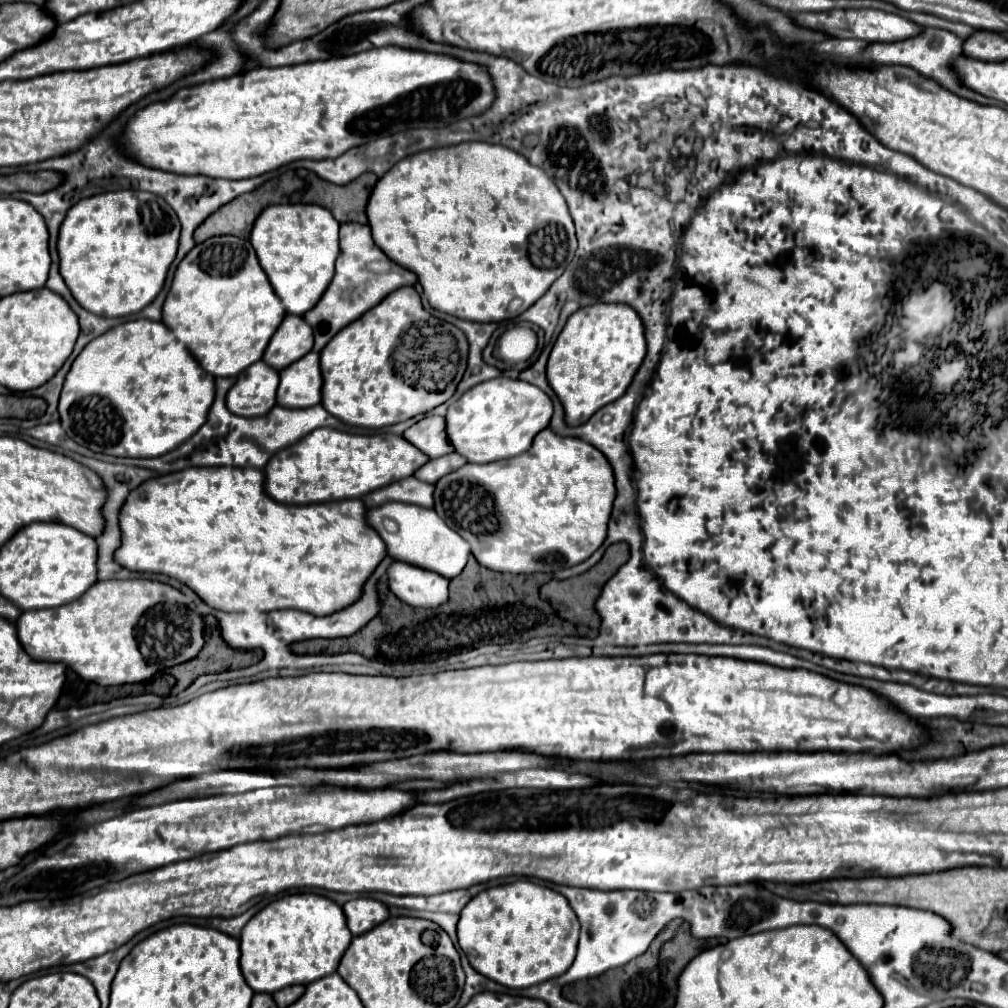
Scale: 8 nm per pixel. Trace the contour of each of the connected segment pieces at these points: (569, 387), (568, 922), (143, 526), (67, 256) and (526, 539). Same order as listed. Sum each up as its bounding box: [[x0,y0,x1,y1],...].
[[546,304,646,426],[458,880,578,988],[114,468,386,616],[58,190,180,316],[434,428,614,574]]

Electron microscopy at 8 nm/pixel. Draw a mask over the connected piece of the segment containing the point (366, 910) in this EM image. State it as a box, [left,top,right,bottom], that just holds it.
[344,898,388,936]

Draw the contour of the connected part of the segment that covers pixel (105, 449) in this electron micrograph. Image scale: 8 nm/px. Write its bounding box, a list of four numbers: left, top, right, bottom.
[60,320,214,458]

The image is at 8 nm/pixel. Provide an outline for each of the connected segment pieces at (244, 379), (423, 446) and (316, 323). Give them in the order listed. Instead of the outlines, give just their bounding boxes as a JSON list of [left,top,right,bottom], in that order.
[[226,360,278,416],[402,416,454,458],[304,224,416,352]]

